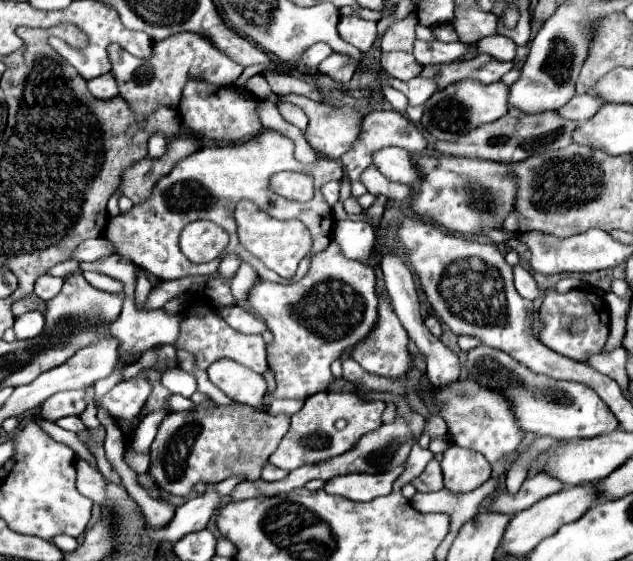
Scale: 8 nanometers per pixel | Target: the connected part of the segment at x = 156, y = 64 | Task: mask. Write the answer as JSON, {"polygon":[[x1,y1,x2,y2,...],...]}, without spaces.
{"polygon":[[176,33,156,43,152,59,132,57,124,49,116,49,116,45,112,45,110,57,112,57,112,75,118,83,118,95,130,105,136,117,144,119,152,115,160,105,174,109,180,101,180,93,188,77,204,77,214,85,232,85,244,71,242,65,232,61,228,55,224,55,206,37,198,33]]}

